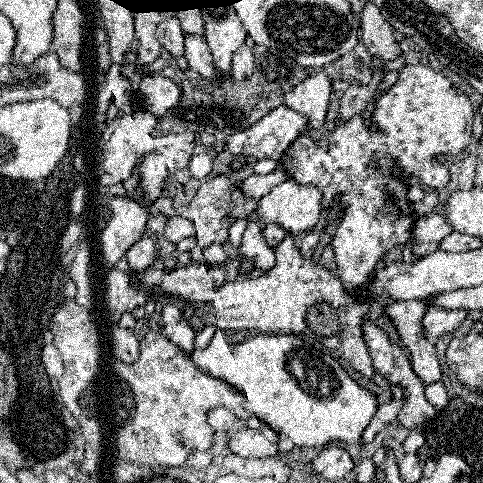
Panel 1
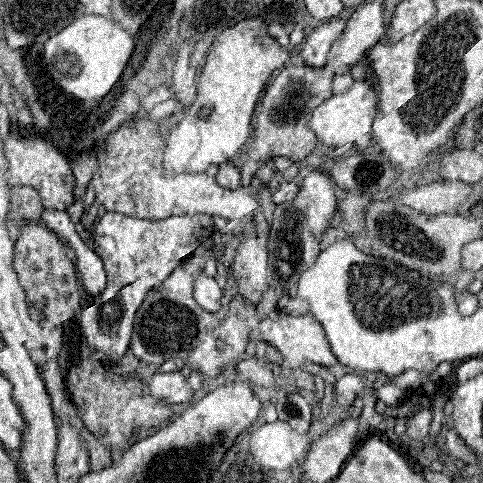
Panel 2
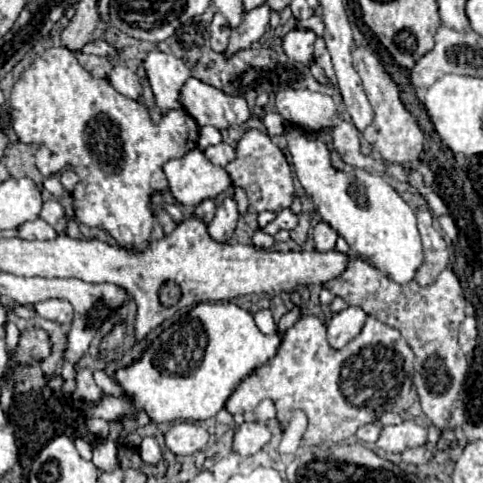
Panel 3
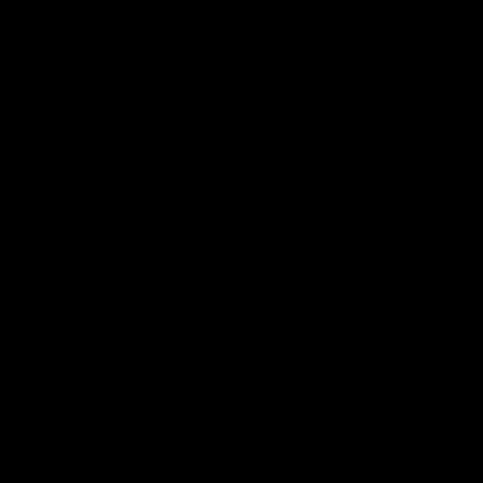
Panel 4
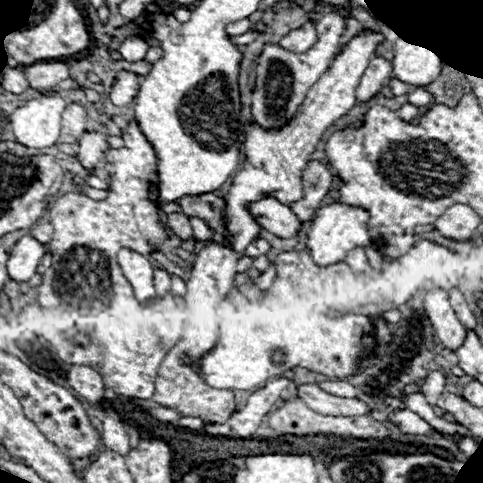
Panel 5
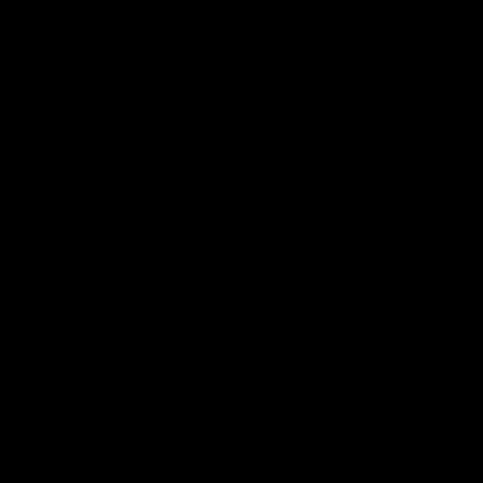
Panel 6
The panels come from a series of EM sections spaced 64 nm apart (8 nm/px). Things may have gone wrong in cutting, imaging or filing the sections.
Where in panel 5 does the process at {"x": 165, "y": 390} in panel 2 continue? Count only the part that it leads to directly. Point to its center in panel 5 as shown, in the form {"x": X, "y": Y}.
{"x": 26, "y": 254}

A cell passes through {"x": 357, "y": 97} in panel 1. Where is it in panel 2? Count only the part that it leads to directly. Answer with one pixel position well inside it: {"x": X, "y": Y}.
{"x": 418, "y": 8}

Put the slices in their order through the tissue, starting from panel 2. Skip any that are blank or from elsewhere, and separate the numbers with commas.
2, 5, 3, 1

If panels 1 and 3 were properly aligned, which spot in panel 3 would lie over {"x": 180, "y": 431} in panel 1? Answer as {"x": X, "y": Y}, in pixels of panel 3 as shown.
{"x": 298, "y": 418}

